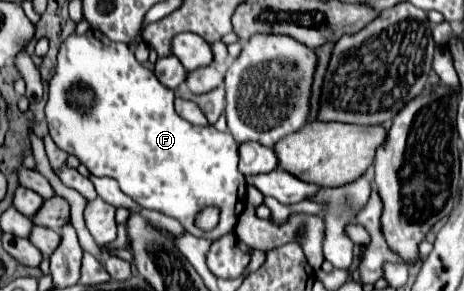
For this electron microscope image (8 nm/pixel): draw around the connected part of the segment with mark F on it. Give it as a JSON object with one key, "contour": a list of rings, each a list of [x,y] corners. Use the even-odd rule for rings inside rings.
{"contour":[[[99,30],[83,36],[71,34],[59,48],[55,74],[47,86],[45,116],[49,134],[59,148],[73,154],[85,164],[93,176],[109,176],[119,182],[119,188],[131,196],[139,206],[159,210],[177,218],[189,234],[217,240],[233,232],[239,214],[245,210],[247,182],[239,172],[239,146],[229,132],[217,132],[213,126],[203,128],[183,120],[173,108],[175,92],[159,82],[153,70],[145,68],[133,56],[133,50],[123,42],[111,42]],[[201,206],[219,206],[221,218],[211,232],[195,228],[193,218]]]}

